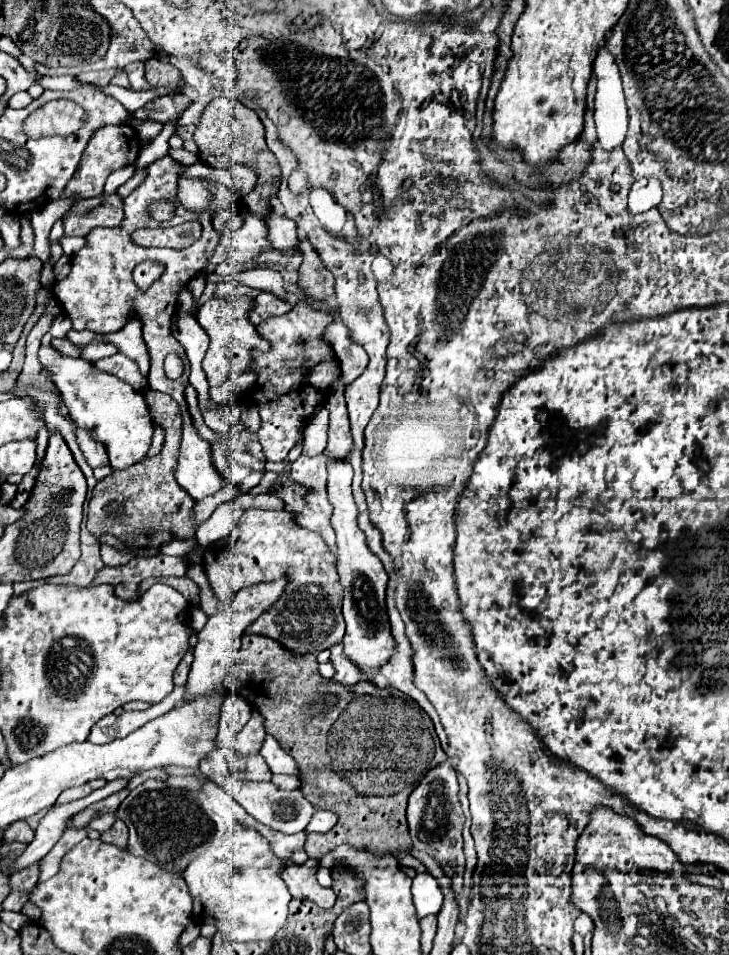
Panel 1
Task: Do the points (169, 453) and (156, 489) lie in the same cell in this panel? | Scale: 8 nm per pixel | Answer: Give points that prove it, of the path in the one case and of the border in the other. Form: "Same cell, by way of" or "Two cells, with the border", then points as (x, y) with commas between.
Same cell, by way of (160, 471)

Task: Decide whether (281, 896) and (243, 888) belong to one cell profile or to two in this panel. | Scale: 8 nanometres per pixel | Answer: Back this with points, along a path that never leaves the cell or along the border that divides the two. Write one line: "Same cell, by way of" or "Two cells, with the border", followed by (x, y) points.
Same cell, by way of (263, 892)

